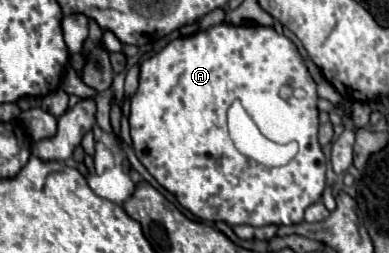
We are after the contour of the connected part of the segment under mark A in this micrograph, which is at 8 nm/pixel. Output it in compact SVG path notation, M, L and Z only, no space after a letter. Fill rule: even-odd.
M222 22L204 32L176 38L156 56L142 62L140 86L130 100L132 148L158 184L172 192L184 208L202 220L222 220L230 226L298 224L304 220L304 210L318 202L326 188L326 158L318 144L316 102L316 82L308 74L304 58L290 38L258 24L234 26ZM234 100L244 104L244 110L256 126L260 126L264 136L276 136L278 142L296 140L300 144L300 152L288 166L266 168L234 148L226 128L226 110Z

